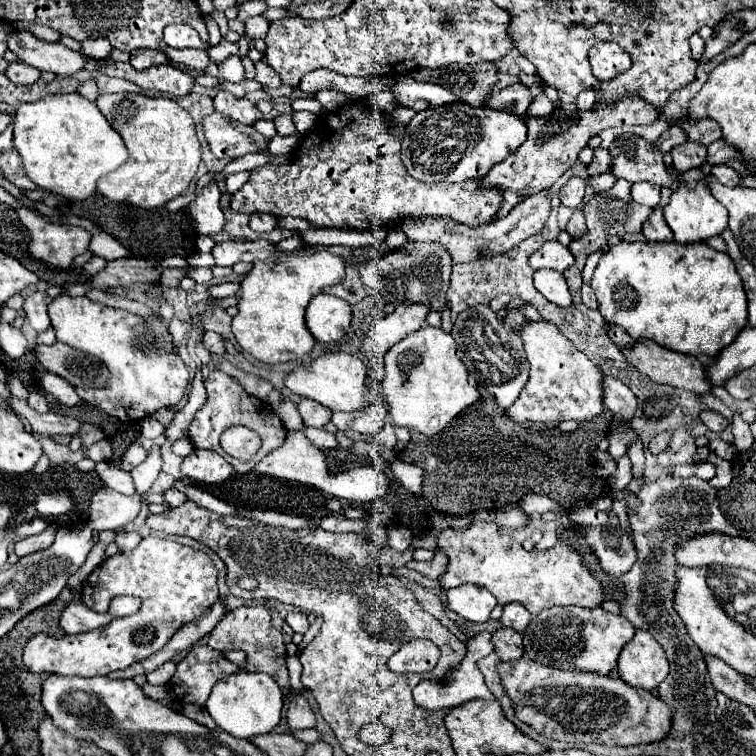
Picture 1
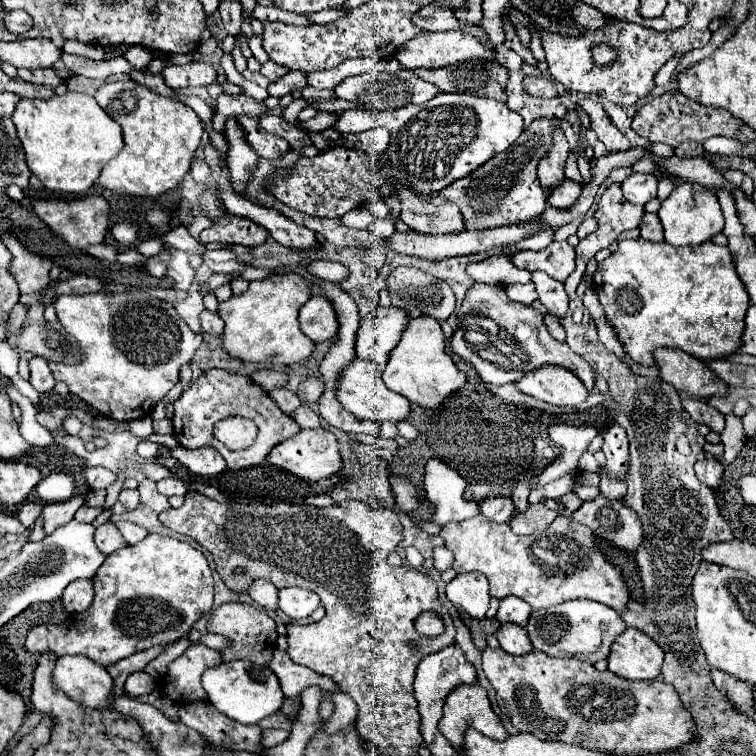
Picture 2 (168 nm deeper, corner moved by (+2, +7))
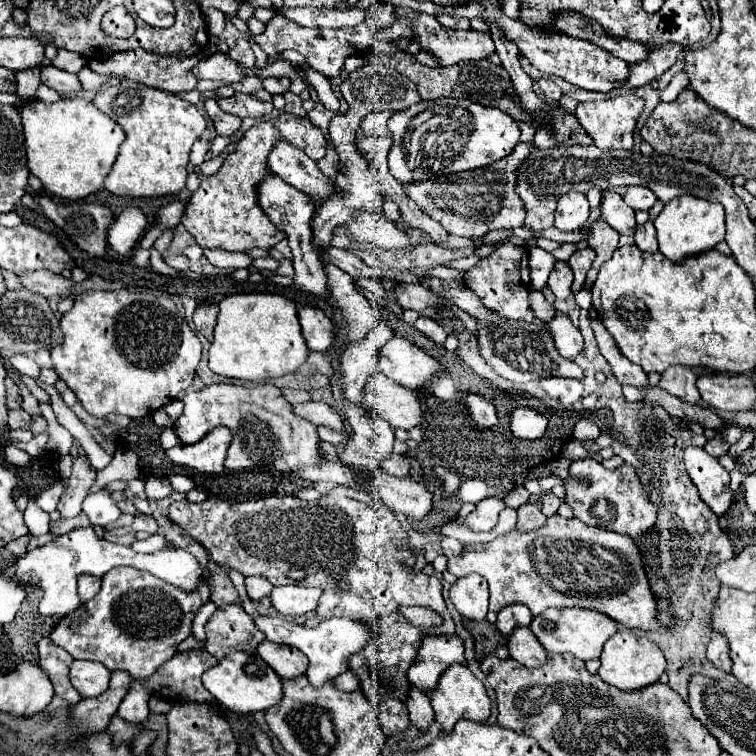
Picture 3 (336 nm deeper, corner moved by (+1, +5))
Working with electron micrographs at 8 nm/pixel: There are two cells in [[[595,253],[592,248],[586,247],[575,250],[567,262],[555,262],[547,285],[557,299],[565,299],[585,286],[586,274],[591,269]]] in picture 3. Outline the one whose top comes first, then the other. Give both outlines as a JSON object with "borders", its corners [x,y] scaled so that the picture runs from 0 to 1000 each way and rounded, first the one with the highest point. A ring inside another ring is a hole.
{"borders":[[[[780,327],[761,331],[755,336],[755,341],[750,344],[750,351],[758,358],[759,373],[757,377],[757,388],[763,388],[770,378],[774,378],[775,362],[782,356],[788,333]]],[[[735,345],[724,372],[724,377],[734,393],[737,396],[747,396],[755,392],[758,373],[758,358],[755,358],[750,347]]]]}

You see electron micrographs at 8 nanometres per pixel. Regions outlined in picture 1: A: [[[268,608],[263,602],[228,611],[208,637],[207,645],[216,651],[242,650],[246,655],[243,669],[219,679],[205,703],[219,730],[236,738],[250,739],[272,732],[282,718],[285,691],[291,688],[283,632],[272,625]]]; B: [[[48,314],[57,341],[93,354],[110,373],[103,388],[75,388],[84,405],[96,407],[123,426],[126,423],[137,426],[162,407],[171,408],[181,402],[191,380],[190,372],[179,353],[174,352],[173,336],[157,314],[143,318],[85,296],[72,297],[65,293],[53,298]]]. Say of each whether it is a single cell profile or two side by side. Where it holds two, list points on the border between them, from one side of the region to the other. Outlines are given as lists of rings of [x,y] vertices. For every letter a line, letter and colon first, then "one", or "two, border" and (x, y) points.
A: two, border (242, 669), (265, 672), (284, 692)
B: one

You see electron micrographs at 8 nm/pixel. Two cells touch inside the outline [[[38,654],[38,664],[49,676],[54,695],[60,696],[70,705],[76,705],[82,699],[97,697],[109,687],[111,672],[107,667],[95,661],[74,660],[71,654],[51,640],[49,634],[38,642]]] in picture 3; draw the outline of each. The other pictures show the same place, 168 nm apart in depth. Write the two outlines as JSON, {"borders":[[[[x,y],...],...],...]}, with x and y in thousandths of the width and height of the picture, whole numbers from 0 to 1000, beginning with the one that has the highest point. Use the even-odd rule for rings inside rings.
{"borders":[[[[60,840],[50,849],[50,878],[60,886],[70,906],[71,919],[79,921],[93,933],[101,933],[108,922],[93,902],[93,882],[98,874],[79,854],[75,854],[66,840]]],[[[98,873],[93,882],[93,902],[108,925],[128,922],[144,909],[146,886],[131,876]]]]}

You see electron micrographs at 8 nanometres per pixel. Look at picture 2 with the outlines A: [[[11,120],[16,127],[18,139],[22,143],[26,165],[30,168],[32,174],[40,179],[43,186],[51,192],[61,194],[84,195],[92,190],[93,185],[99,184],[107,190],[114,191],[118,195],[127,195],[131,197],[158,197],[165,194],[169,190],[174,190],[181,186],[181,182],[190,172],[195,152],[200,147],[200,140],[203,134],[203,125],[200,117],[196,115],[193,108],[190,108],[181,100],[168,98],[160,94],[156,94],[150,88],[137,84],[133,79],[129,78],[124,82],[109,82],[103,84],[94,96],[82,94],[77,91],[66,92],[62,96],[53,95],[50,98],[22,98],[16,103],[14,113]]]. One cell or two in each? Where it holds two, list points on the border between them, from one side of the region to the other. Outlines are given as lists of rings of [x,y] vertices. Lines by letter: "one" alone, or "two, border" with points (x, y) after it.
A: two, border (92, 97), (119, 125), (123, 139), (123, 147), (100, 171), (96, 180), (97, 183)

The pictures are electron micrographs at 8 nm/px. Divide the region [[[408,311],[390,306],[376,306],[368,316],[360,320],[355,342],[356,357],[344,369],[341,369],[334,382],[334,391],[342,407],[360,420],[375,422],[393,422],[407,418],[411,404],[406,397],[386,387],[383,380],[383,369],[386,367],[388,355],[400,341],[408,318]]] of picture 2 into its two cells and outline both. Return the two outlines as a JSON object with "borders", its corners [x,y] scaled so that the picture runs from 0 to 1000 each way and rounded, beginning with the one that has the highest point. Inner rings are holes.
{"borders":[[[[497,405],[487,418],[476,423],[470,452],[471,472],[491,476],[508,488],[513,470],[534,440],[541,425],[540,414],[522,405]]],[[[468,472],[455,488],[451,488],[446,503],[442,505],[442,517],[452,538],[464,545],[476,556],[493,556],[496,558],[520,558],[538,553],[544,534],[537,525],[520,519],[511,512],[507,503],[507,487],[493,481],[491,476]]]]}

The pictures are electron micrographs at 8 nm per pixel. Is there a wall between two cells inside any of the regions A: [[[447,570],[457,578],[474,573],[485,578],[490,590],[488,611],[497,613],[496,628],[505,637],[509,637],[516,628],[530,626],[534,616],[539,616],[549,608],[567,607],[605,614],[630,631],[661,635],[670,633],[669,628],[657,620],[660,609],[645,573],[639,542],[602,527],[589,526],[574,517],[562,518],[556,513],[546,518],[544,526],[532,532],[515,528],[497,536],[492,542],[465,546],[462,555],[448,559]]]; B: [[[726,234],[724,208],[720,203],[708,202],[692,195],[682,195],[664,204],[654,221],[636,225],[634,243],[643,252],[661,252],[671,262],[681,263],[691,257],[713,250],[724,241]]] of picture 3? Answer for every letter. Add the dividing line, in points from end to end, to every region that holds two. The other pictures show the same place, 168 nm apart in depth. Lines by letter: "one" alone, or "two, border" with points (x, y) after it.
A: two, border (497, 613), (505, 605), (520, 602), (528, 608), (533, 617)
B: two, border (653, 222), (656, 236), (658, 250)

